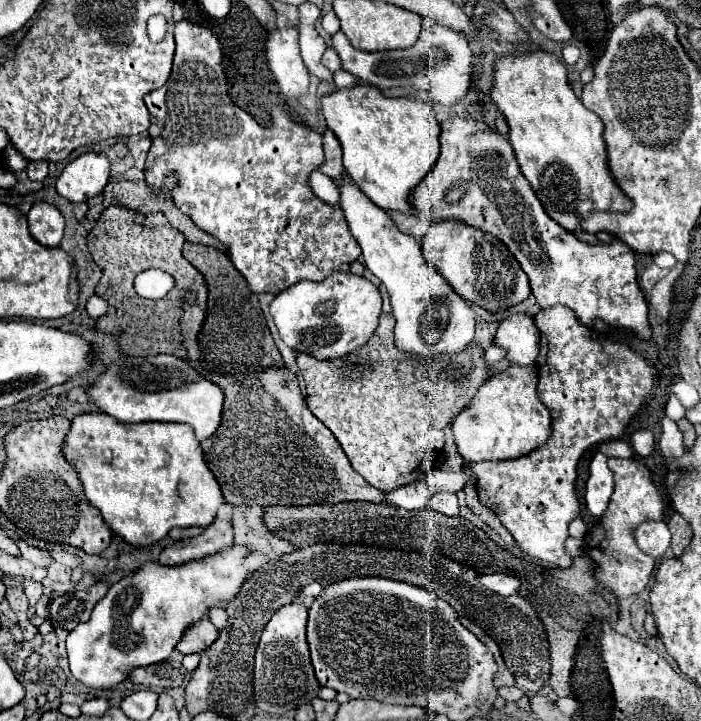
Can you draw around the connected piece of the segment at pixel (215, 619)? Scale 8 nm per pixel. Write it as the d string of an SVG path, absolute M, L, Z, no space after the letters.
M212 608L208 616L210 616L210 622L212 622L218 630L224 628L224 624L228 624L228 614L226 614L224 608Z

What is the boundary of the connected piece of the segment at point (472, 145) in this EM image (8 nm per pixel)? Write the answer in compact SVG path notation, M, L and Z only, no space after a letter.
M450 118L442 122L440 128L442 128L440 154L430 174L418 184L418 188L412 190L410 194L412 210L408 214L404 212L388 214L394 220L394 224L400 228L400 232L410 234L416 240L422 240L430 224L436 224L442 220L456 220L460 224L468 224L472 228L484 230L500 238L508 246L508 250L514 254L514 258L520 262L522 270L528 274L532 282L530 284L532 294L536 296L536 304L540 308L562 304L572 308L578 320L586 326L590 326L594 318L602 318L610 326L628 328L628 330L634 330L638 338L652 340L650 326L648 326L648 306L636 282L635 252L620 240L612 240L610 244L582 242L570 230L552 222L550 216L544 212L544 206L532 192L528 180L522 176L514 150L508 144L508 140L502 134L492 132L484 122L468 120L468 118Z

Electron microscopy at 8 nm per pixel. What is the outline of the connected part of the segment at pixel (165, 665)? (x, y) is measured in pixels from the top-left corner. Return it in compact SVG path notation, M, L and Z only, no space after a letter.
M164 660L152 666L136 668L132 674L128 674L128 682L140 684L140 686L172 688L172 686L180 686L184 682L184 676L186 676L186 670L182 668L180 662Z

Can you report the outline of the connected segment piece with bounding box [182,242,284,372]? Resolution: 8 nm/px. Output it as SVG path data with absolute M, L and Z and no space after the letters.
M184 244L184 258L198 268L208 284L208 316L200 332L204 360L212 370L244 372L268 366L282 366L282 356L266 326L258 296L250 290L244 276L234 268L230 258L216 248L204 244Z

